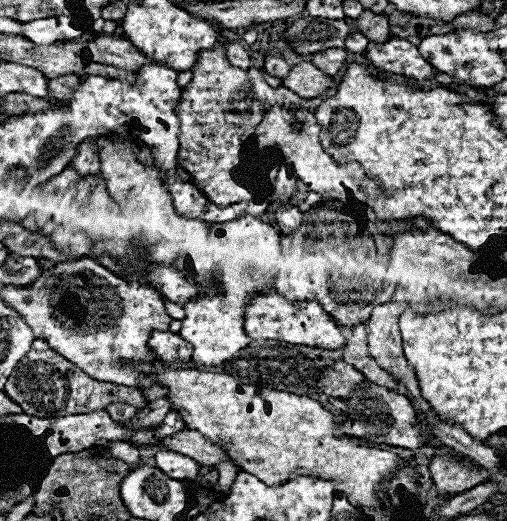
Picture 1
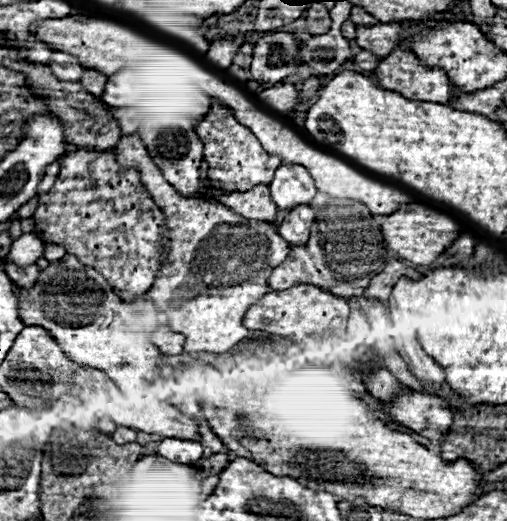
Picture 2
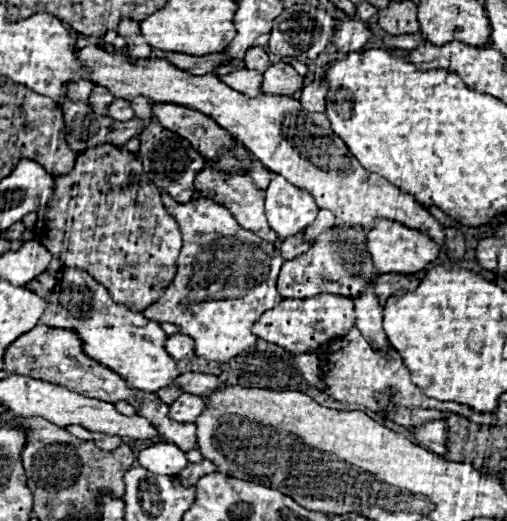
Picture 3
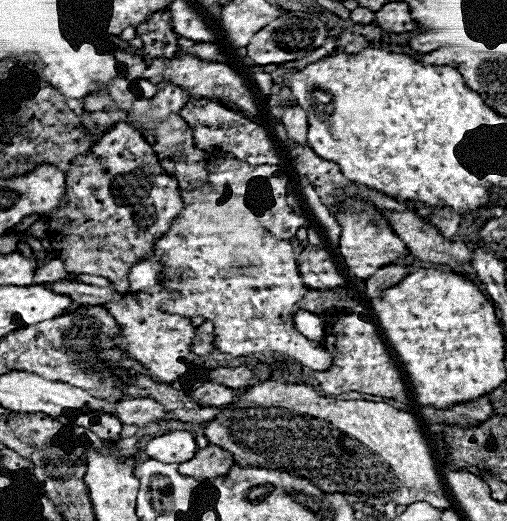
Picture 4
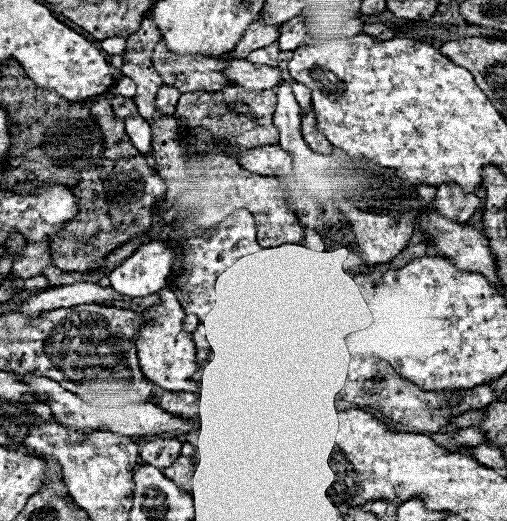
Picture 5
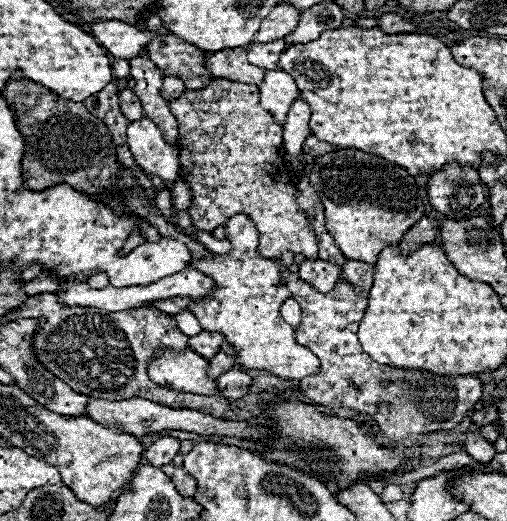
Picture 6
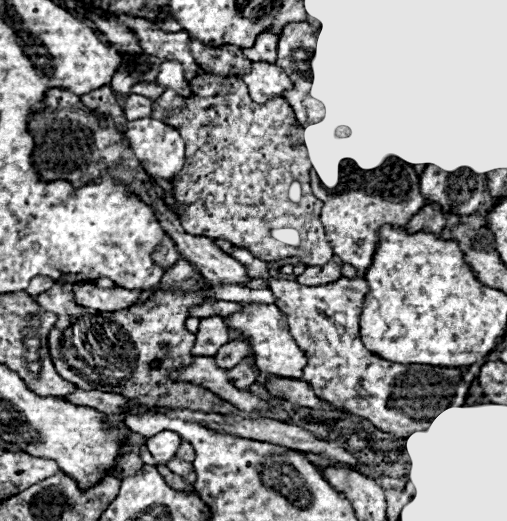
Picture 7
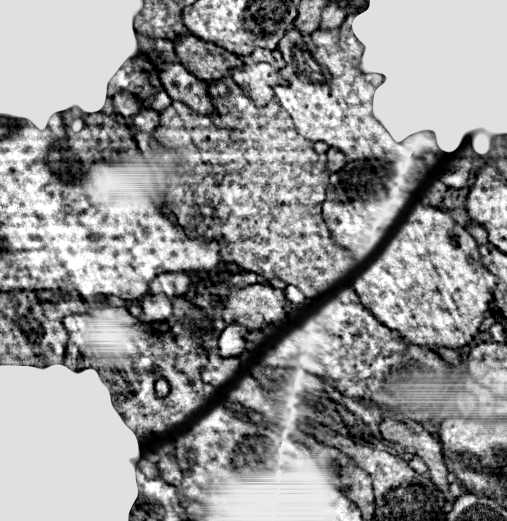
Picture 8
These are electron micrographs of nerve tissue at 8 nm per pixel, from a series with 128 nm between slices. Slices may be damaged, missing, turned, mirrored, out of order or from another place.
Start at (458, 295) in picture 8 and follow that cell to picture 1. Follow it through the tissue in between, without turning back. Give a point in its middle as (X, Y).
(486, 372)

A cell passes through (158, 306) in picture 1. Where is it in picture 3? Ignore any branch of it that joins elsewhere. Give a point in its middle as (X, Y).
(134, 346)

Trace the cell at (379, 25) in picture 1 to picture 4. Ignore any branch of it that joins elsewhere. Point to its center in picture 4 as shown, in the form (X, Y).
(395, 17)

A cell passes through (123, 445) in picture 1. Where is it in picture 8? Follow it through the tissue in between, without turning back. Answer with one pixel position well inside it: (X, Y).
(19, 339)

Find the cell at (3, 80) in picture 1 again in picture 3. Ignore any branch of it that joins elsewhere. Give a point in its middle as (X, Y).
(80, 91)

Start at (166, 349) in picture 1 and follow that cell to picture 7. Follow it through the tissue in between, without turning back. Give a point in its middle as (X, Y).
(212, 335)

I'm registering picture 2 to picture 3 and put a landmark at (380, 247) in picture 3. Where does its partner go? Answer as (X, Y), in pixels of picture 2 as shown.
(382, 232)

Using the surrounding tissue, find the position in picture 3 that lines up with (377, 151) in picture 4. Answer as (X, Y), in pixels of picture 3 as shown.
(390, 143)

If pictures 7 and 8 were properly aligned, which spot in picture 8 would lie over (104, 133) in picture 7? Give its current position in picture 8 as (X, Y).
(108, 146)

